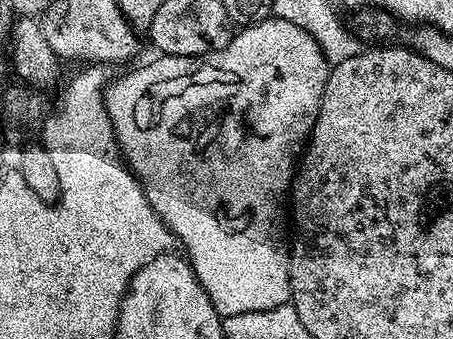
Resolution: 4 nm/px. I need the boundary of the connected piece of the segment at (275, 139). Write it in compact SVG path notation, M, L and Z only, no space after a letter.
M272 17L236 30L232 34L231 43L220 51L211 51L208 55L160 54L155 58L159 59L153 60L148 67L139 67L136 71L131 71L128 75L121 76L116 83L114 80L105 91L107 116L111 119L115 140L119 142L119 149L127 166L139 178L145 197L149 197L149 205L153 205L157 217L161 217L164 225L174 233L181 247L183 243L185 258L195 270L197 281L201 281L205 293L213 301L220 317L268 311L284 306L291 297L291 256L288 240L283 240L283 203L285 207L297 164L307 146L307 140L311 137L317 113L321 109L329 70L322 48L305 29L293 25L293 21Z

